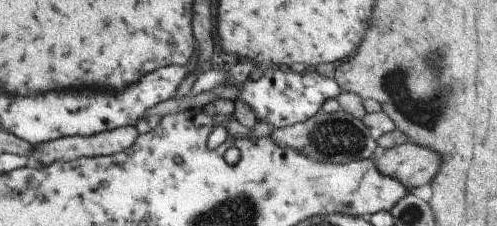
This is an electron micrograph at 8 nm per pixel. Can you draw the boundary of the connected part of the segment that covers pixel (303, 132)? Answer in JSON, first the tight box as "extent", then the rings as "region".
{"extent":[270,110,377,164],"region":[[[343,110],[332,113],[320,111],[307,121],[284,128],[277,128],[270,139],[286,148],[296,149],[312,160],[321,163],[346,164],[373,157],[377,149],[377,134],[360,118],[357,119]]]}

